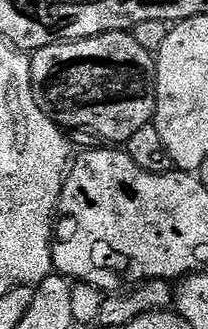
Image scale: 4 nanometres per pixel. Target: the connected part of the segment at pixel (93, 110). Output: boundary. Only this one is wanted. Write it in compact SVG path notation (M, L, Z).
M120 31L91 37L83 41L56 43L32 52L33 92L43 109L62 128L86 127L102 135L109 145L128 144L131 133L154 122L157 114L157 60L154 52L143 49L132 34Z

